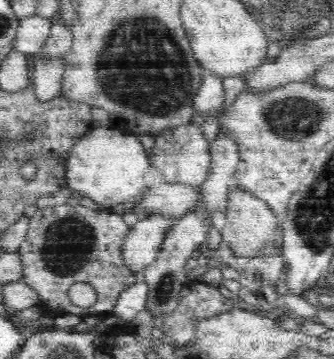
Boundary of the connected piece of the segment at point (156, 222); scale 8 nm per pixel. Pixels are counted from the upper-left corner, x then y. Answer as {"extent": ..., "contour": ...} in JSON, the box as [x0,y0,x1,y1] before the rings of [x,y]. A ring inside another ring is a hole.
{"extent":[121,212,176,274],"contour":[[[152,212],[147,216],[141,215],[140,221],[131,227],[124,242],[121,243],[121,250],[122,260],[125,261],[126,267],[129,267],[133,274],[143,274],[145,267],[156,260],[160,246],[165,241],[168,231],[174,227],[174,223],[176,223],[176,217],[172,218],[172,216],[166,216],[162,213]]]}

